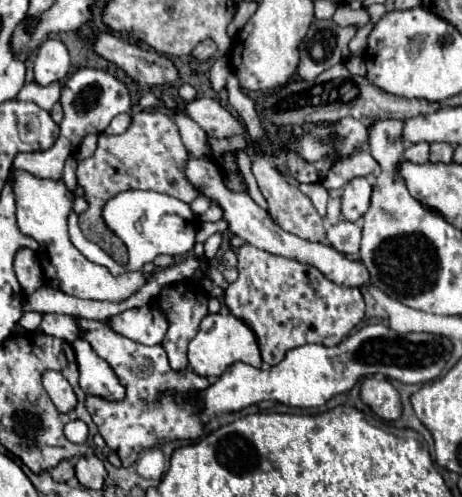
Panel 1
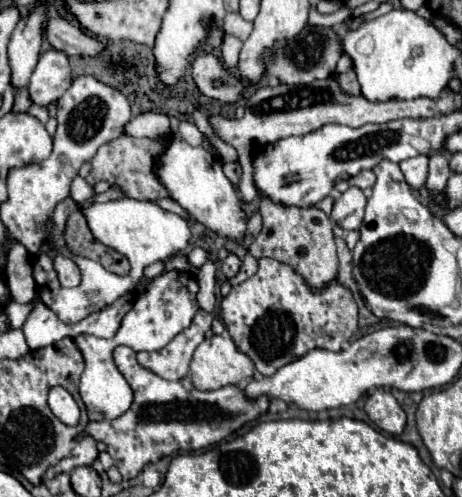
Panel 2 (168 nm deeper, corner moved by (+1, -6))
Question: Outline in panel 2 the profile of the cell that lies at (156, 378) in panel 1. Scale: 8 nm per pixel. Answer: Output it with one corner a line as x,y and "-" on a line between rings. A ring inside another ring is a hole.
118,346
114,350
114,362
134,390
134,402
128,412
114,420
88,422
86,434
108,446
108,454
124,480
136,478
146,464
156,464
172,452
196,452
224,440
244,424
258,420
270,406
268,396
248,398
238,386
200,392
190,378
176,382
162,380
154,372
140,368
136,352
128,346

